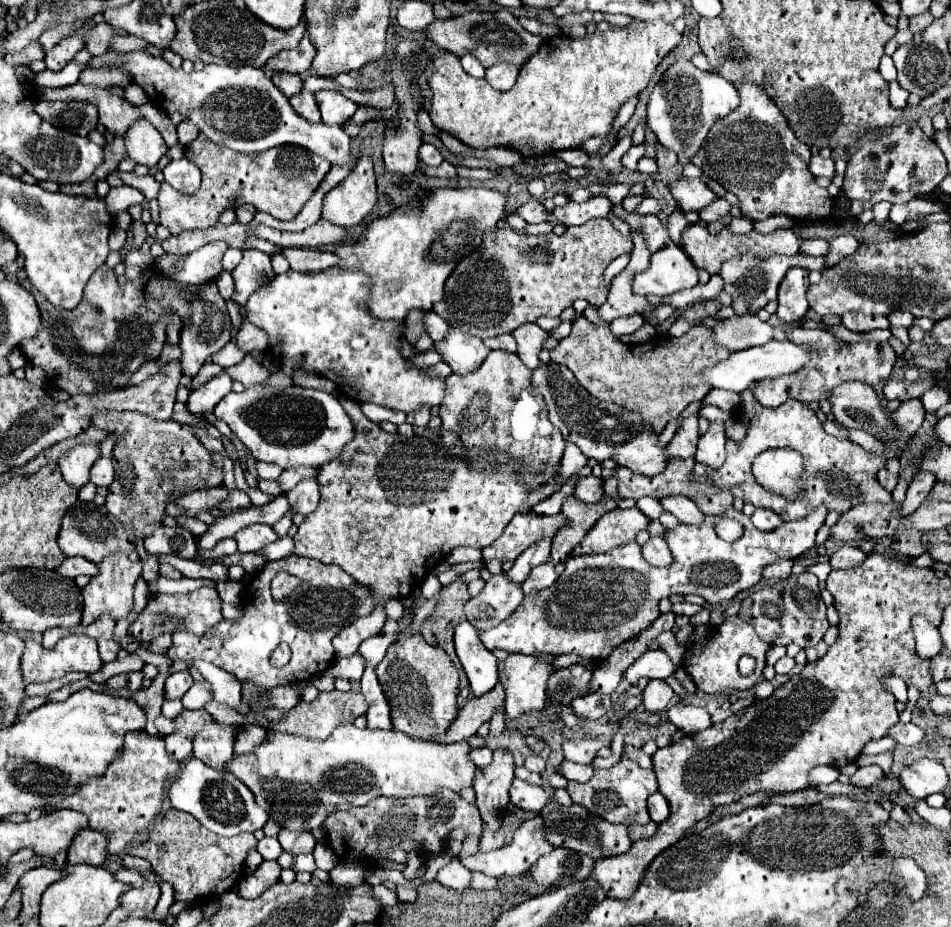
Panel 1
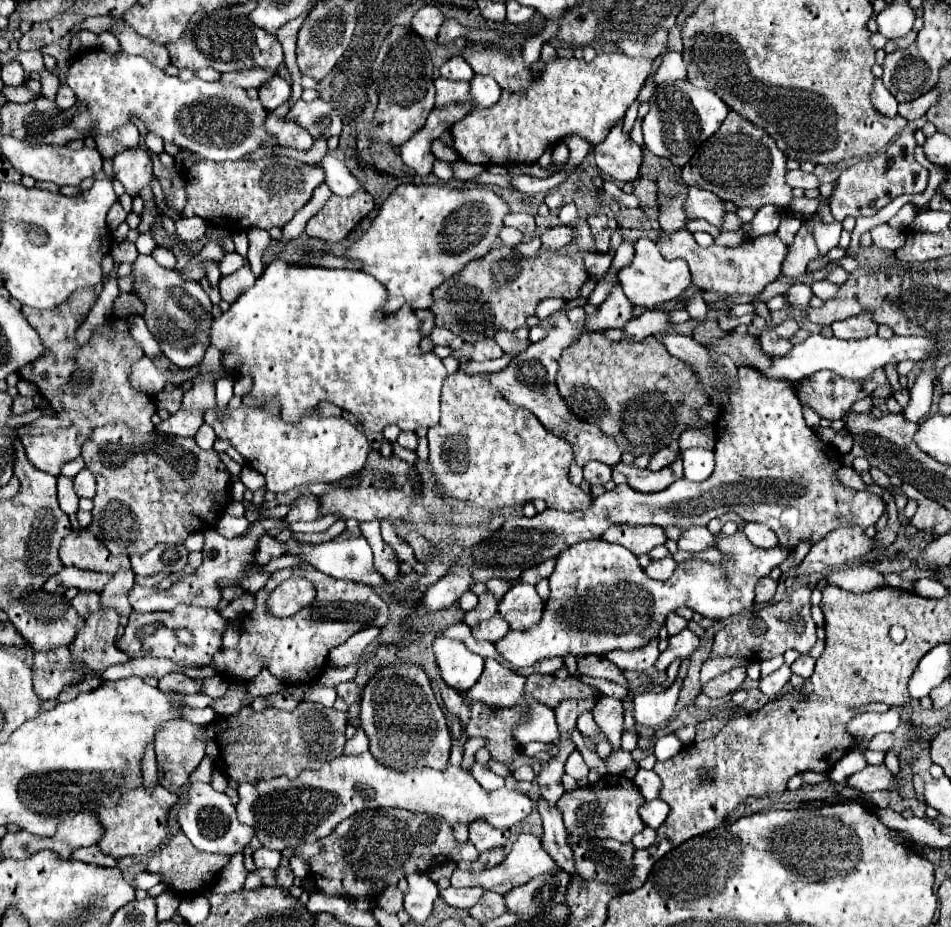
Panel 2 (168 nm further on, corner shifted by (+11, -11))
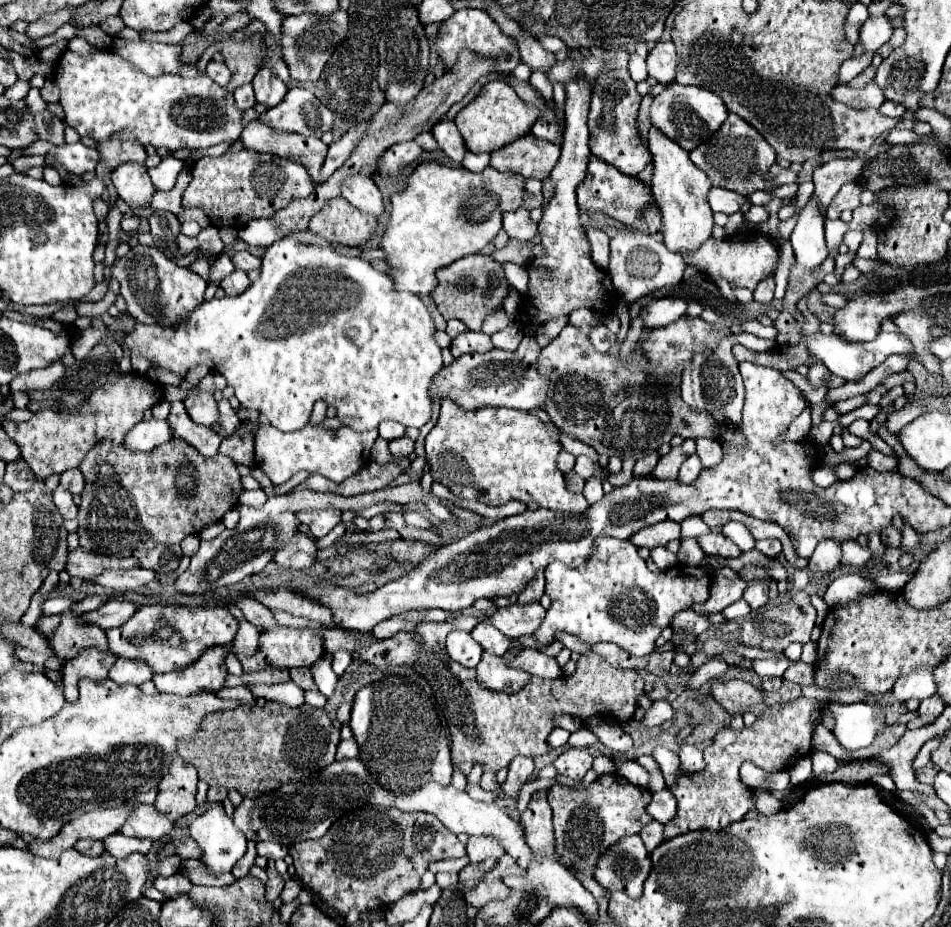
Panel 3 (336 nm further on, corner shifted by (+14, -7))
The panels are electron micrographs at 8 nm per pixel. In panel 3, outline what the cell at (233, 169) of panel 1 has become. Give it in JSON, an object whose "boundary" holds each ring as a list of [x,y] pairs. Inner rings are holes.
{"boundary":[[[247,148],[235,154],[227,152],[219,158],[205,156],[193,164],[191,176],[193,178],[183,192],[183,208],[201,208],[209,222],[217,228],[231,226],[241,230],[249,220],[269,218],[277,210],[289,206],[289,202],[305,198],[315,190],[301,164],[273,154],[259,154]]]}

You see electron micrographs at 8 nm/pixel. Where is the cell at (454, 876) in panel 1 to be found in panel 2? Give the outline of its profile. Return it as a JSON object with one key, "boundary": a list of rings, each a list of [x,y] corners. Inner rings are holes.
{"boundary":[[[446,888],[446,890],[440,890],[440,898],[444,898],[450,906],[456,906],[456,908],[472,908],[480,896],[484,894],[482,888]]]}

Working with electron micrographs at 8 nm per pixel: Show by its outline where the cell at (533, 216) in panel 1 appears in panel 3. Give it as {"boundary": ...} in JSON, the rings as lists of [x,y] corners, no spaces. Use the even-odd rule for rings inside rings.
{"boundary":[[[519,208],[503,216],[503,230],[509,234],[509,238],[533,240],[537,234],[537,224],[529,218],[529,212],[525,208]]]}

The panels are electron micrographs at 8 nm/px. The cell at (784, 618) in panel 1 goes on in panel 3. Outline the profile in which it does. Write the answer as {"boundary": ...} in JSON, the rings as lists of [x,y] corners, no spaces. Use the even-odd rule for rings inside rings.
{"boundary":[[[801,590],[789,602],[751,612],[751,618],[745,620],[739,630],[739,642],[745,646],[757,646],[763,650],[773,650],[773,652],[785,650],[791,642],[807,644],[811,640],[811,630],[815,626],[815,618],[817,618],[817,612],[809,602],[809,594]]]}

